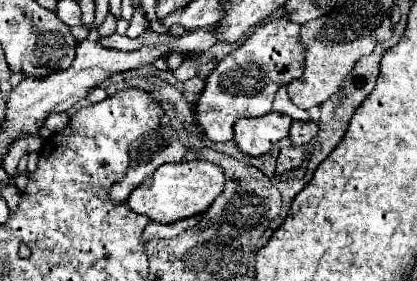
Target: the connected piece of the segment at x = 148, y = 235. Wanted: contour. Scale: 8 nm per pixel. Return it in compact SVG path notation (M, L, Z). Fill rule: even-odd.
M198 214L198 216L190 216L190 218L184 218L184 220L178 220L174 224L156 224L156 222L150 222L148 228L144 230L144 240L152 240L152 238L172 238L172 236L178 236L180 232L184 232L186 228L192 228L196 226L200 220L202 220L204 214Z

